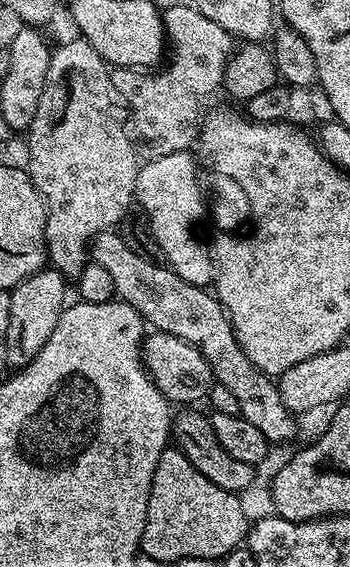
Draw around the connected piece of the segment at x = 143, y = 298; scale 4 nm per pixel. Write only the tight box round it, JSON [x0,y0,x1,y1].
[89,230,296,444]

